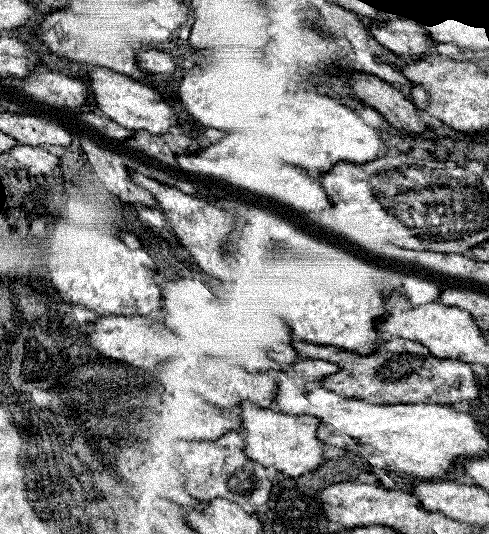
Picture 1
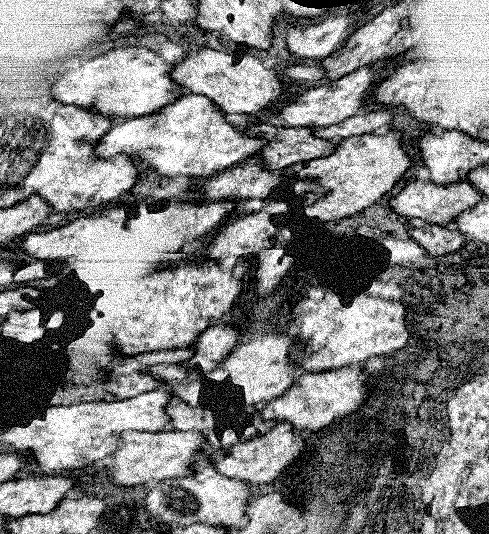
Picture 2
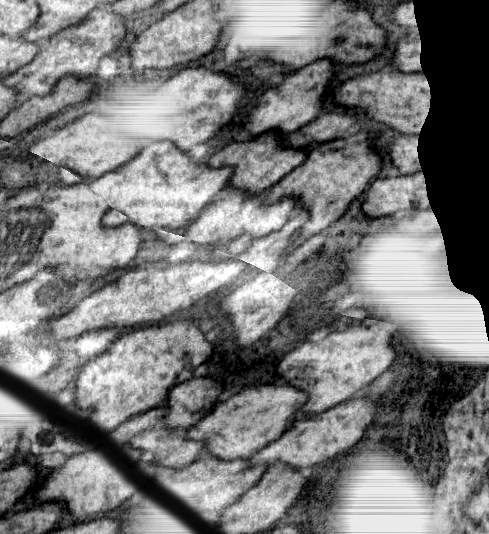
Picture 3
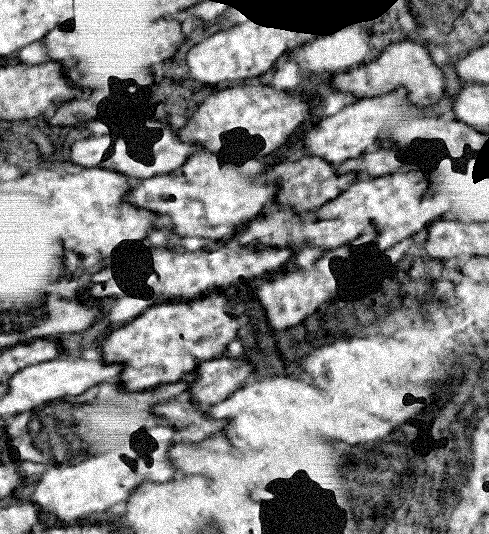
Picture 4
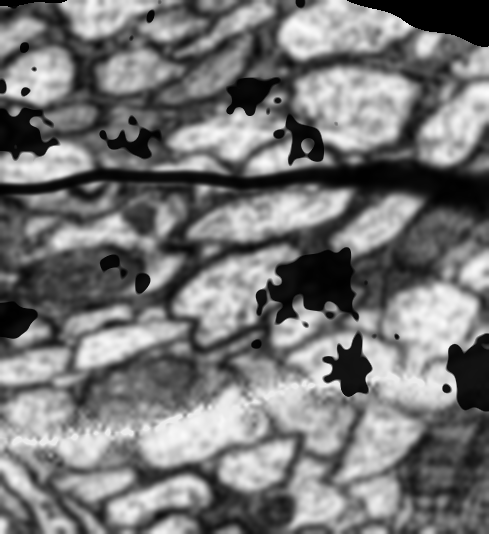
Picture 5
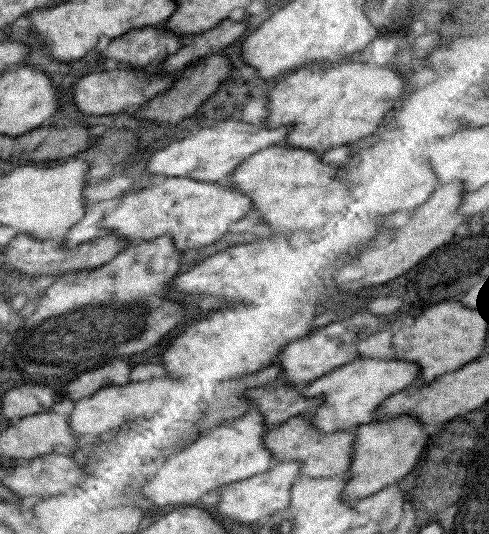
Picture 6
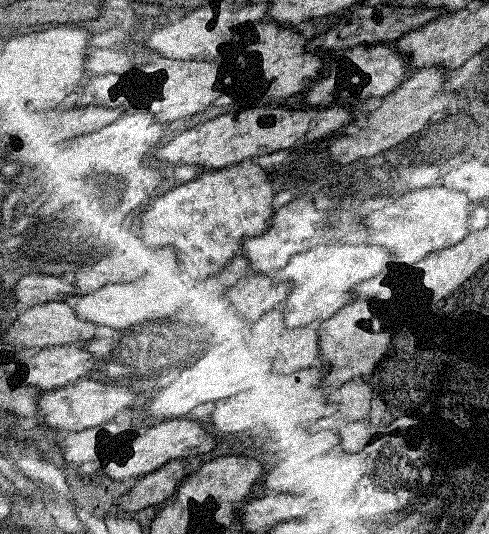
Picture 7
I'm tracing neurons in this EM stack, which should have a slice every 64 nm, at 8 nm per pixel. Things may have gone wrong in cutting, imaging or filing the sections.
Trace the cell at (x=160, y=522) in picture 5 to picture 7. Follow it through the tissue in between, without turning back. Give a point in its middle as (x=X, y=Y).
(x=158, y=487)

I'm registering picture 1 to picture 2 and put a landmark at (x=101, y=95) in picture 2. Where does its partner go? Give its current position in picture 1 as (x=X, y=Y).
(x=315, y=140)

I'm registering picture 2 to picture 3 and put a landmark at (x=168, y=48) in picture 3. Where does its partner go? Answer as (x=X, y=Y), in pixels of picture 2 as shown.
(x=242, y=24)

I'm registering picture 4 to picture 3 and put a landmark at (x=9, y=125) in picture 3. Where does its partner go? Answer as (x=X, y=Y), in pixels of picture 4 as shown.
(x=48, y=121)

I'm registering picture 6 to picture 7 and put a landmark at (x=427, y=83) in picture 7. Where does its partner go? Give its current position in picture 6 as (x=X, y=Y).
(x=462, y=192)

